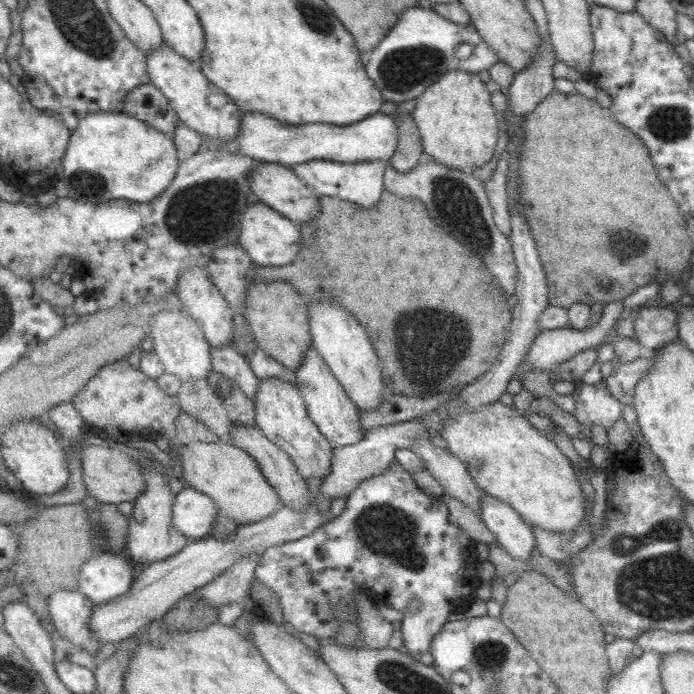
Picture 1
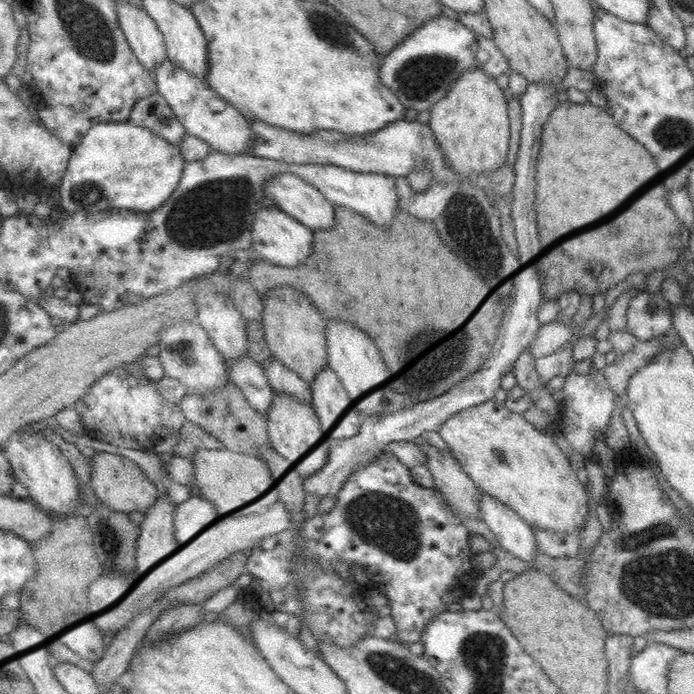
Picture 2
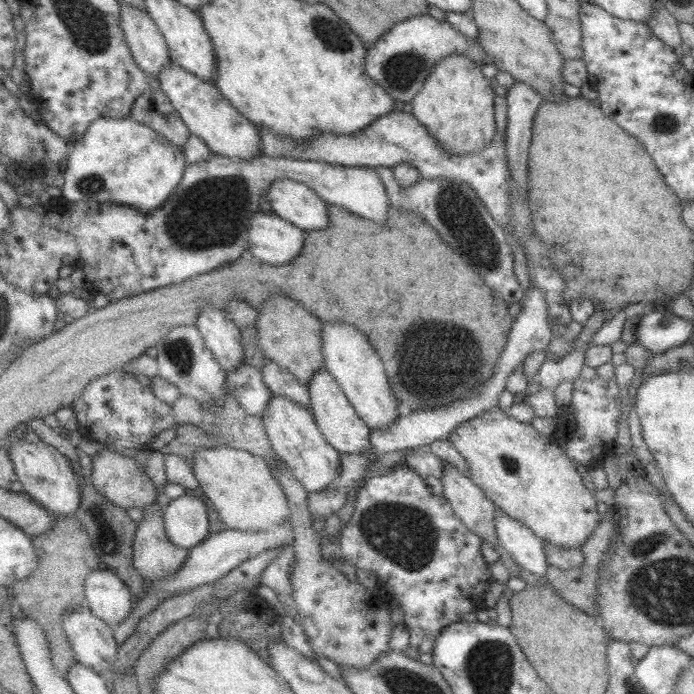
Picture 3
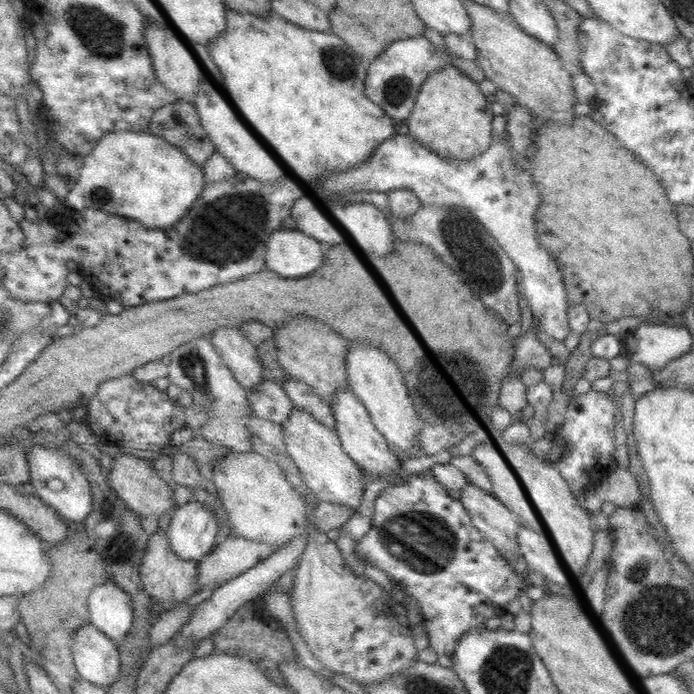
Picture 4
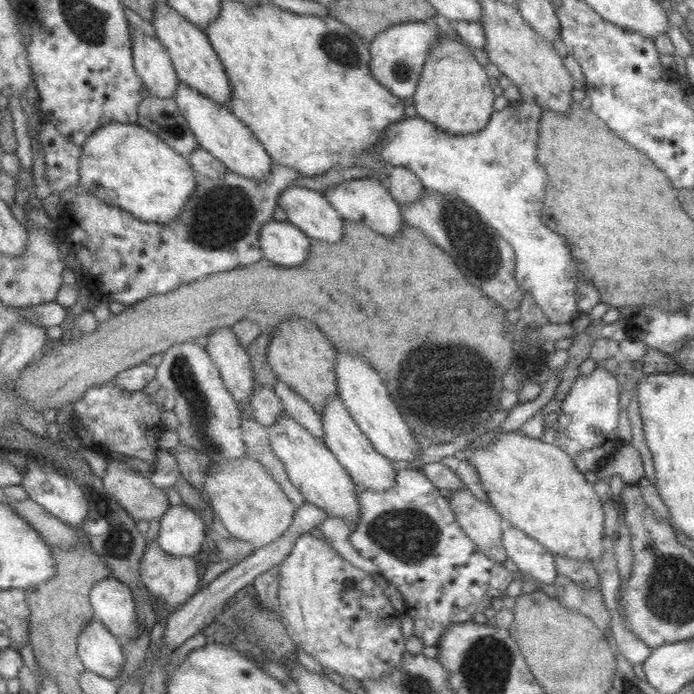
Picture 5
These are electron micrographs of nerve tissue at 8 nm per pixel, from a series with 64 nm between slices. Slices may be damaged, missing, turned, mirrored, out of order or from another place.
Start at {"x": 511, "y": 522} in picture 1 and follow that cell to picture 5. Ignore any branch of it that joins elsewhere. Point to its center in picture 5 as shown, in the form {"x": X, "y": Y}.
{"x": 528, "y": 556}

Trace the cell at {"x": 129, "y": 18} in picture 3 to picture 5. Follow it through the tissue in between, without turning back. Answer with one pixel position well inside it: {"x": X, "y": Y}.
{"x": 153, "y": 61}

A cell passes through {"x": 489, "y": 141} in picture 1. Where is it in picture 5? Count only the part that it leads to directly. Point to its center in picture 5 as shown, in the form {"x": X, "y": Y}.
{"x": 455, "y": 93}

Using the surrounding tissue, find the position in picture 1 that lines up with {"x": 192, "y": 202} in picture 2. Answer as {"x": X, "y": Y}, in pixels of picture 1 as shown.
{"x": 189, "y": 200}

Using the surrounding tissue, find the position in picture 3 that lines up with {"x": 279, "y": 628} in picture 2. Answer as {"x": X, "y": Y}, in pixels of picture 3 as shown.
{"x": 289, "y": 640}

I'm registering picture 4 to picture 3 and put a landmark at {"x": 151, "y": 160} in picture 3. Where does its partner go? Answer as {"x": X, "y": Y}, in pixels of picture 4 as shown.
{"x": 164, "y": 173}

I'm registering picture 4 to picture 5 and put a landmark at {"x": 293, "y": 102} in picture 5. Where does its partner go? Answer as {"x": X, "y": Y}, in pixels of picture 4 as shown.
{"x": 296, "y": 126}

